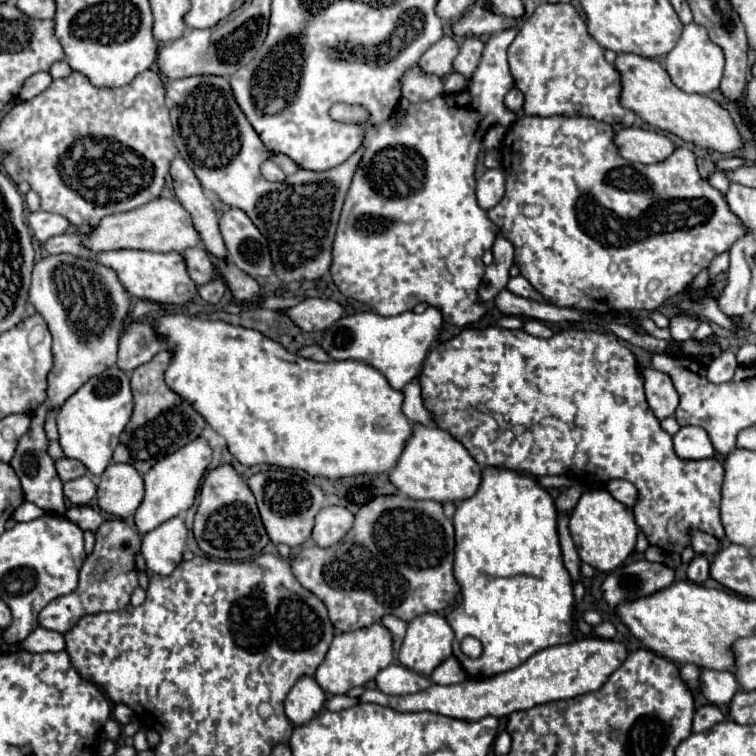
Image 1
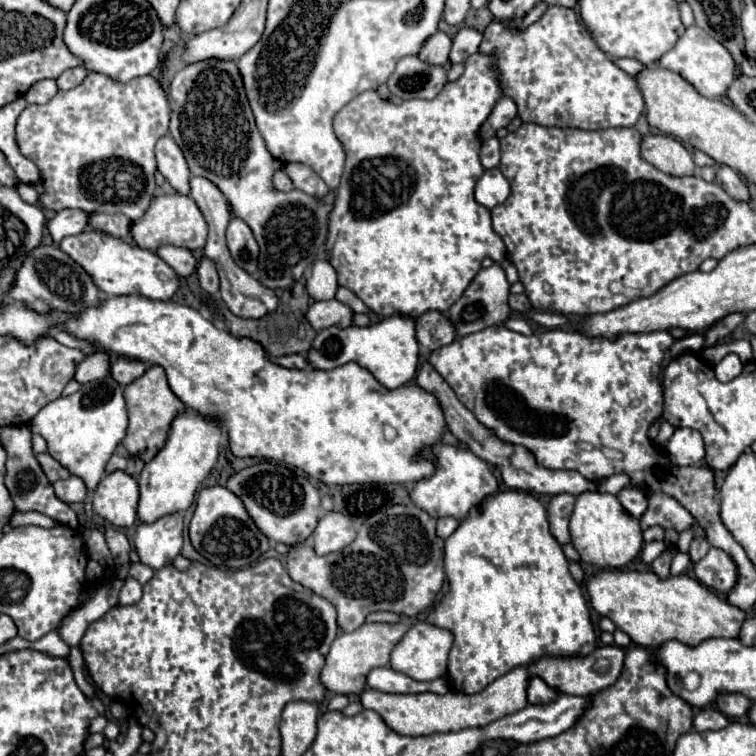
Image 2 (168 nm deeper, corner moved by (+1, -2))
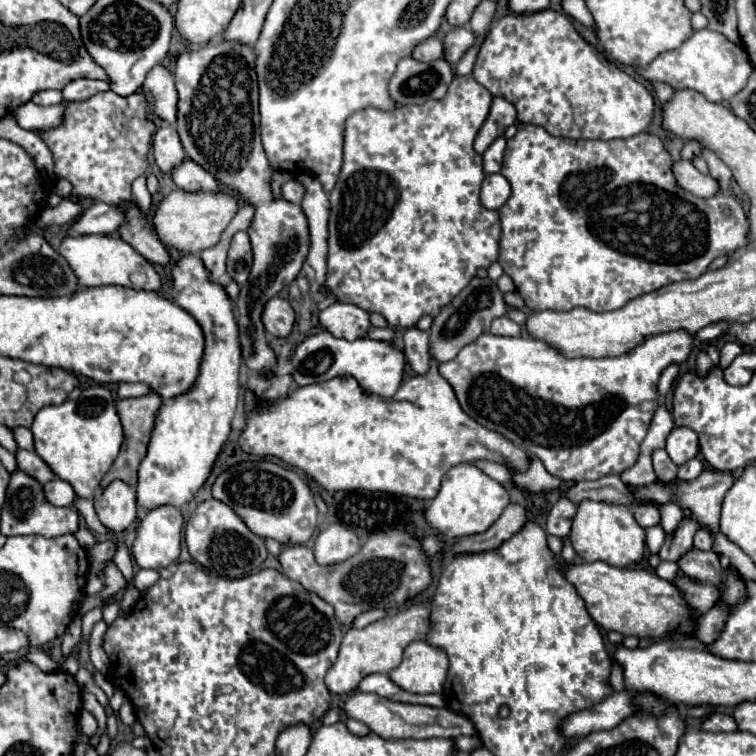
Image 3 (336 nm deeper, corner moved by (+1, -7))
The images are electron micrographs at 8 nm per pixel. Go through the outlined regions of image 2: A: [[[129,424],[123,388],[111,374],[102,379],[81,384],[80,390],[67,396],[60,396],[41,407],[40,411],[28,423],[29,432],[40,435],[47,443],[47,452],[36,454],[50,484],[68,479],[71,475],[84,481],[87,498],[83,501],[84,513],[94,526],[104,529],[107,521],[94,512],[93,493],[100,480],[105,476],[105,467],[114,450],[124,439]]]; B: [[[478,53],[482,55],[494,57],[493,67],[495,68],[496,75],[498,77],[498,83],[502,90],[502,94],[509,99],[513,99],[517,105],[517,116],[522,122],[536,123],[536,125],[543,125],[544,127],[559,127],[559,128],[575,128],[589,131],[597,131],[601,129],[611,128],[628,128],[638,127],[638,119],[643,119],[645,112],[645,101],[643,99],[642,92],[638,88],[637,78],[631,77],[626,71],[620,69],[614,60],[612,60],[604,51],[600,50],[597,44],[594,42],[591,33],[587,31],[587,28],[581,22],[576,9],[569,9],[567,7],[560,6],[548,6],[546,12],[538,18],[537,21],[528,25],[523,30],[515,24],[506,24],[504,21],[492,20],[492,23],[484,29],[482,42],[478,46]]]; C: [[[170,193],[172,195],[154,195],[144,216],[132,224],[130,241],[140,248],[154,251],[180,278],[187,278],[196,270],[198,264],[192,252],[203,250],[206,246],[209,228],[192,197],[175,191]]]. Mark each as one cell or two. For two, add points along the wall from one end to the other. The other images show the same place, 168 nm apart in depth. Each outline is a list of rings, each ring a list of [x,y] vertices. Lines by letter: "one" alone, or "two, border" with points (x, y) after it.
A: two, border (46, 452), (53, 456), (71, 474)
B: one
C: two, border (154, 251), (161, 244), (173, 244), (187, 248), (191, 252)

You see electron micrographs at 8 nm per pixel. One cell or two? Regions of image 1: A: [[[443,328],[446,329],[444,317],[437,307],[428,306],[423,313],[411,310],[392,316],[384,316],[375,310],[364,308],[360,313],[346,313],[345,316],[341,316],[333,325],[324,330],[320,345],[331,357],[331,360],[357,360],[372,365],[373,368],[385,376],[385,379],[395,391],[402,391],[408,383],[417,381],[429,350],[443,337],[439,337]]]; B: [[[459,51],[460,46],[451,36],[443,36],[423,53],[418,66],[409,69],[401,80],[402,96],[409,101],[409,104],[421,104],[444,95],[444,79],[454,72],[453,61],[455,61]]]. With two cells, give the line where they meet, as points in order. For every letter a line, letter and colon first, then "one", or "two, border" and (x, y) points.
A: one
B: two, border (418, 65), (422, 72), (436, 75), (443, 80)

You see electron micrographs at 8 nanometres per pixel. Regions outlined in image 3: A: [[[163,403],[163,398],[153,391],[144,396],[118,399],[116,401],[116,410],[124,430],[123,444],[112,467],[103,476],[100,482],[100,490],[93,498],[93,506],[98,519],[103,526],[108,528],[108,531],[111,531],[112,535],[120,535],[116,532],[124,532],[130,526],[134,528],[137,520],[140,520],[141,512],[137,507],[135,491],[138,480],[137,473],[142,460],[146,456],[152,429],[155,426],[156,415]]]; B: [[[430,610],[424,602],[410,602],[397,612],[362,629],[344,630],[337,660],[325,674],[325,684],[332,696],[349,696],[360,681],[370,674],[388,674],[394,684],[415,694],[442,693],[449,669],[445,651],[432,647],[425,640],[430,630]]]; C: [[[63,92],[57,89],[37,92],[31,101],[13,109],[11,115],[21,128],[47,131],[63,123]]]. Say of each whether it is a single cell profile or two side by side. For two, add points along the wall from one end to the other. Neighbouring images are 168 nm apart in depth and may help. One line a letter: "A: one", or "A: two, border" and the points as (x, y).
A: two, border (100, 489), (117, 478), (123, 480), (134, 489)
B: two, border (424, 640), (415, 639), (412, 641), (403, 650), (401, 661), (388, 674)
C: two, border (31, 101), (44, 106), (62, 103)

